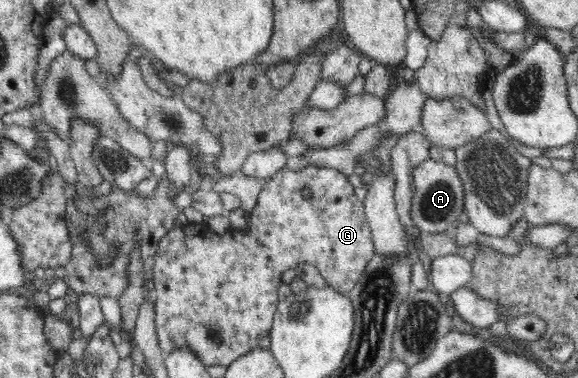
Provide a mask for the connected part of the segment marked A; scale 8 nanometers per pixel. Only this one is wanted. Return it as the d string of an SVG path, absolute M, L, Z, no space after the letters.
M437 160L422 161L413 168L414 192L411 198L410 216L422 233L436 234L450 231L457 224L457 217L464 211L463 184L457 170Z

